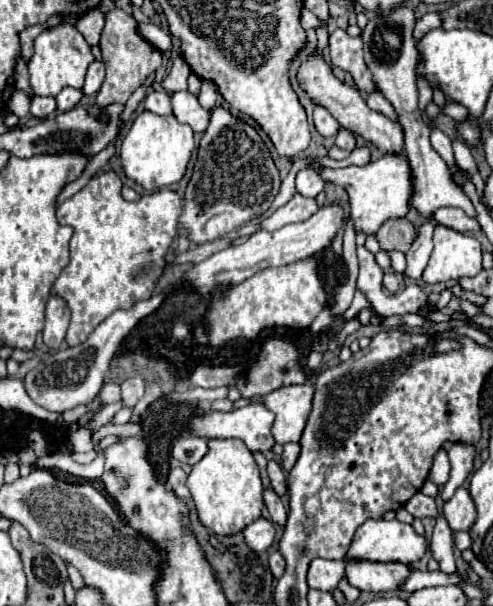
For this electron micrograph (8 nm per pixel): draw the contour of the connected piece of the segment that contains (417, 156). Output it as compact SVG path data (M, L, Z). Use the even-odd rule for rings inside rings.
M401 5L369 19L367 27L361 33L361 39L365 43L365 63L371 69L379 91L393 103L397 121L405 131L405 155L411 167L411 207L425 217L425 223L421 225L417 239L407 251L405 275L409 275L411 279L419 279L433 251L433 241L431 241L435 229L433 213L441 207L461 207L469 217L477 217L477 213L473 203L461 191L461 187L453 181L453 175L445 165L445 161L437 155L437 151L429 143L429 123L423 119L425 115L417 107L415 59L419 51L417 51L417 41L413 39L413 29L415 29L415 13L411 7Z

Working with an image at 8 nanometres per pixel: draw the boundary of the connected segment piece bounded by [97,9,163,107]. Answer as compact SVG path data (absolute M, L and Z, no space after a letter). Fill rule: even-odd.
M113 9L113 11L105 13L105 27L103 27L103 33L99 39L99 49L103 55L103 63L107 67L105 81L97 93L99 107L107 107L113 103L125 103L129 99L129 95L147 79L147 75L155 73L155 69L163 61L161 53L155 47L151 47L145 39L139 37L137 21L121 9Z

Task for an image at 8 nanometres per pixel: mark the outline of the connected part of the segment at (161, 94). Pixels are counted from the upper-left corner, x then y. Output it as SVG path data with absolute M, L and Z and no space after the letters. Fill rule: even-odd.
M163 89L149 91L149 95L143 101L143 107L155 115L169 115L171 113L171 97Z

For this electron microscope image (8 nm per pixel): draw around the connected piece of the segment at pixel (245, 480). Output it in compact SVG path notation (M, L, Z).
M211 439L209 453L193 465L187 487L191 491L197 517L215 535L235 535L257 521L263 511L263 483L253 453L241 439Z

